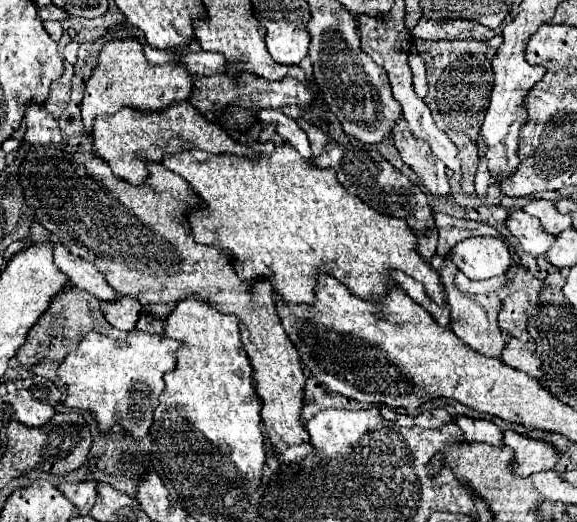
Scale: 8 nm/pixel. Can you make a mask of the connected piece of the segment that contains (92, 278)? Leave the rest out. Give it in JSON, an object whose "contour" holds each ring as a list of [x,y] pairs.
{"contour":[[[61,244],[55,246],[55,260],[57,260],[57,266],[61,268],[61,272],[71,278],[75,288],[87,290],[89,294],[93,294],[95,298],[99,298],[103,302],[113,302],[119,298],[119,294],[109,286],[105,276],[93,264],[73,256],[65,246],[61,246]]]}

